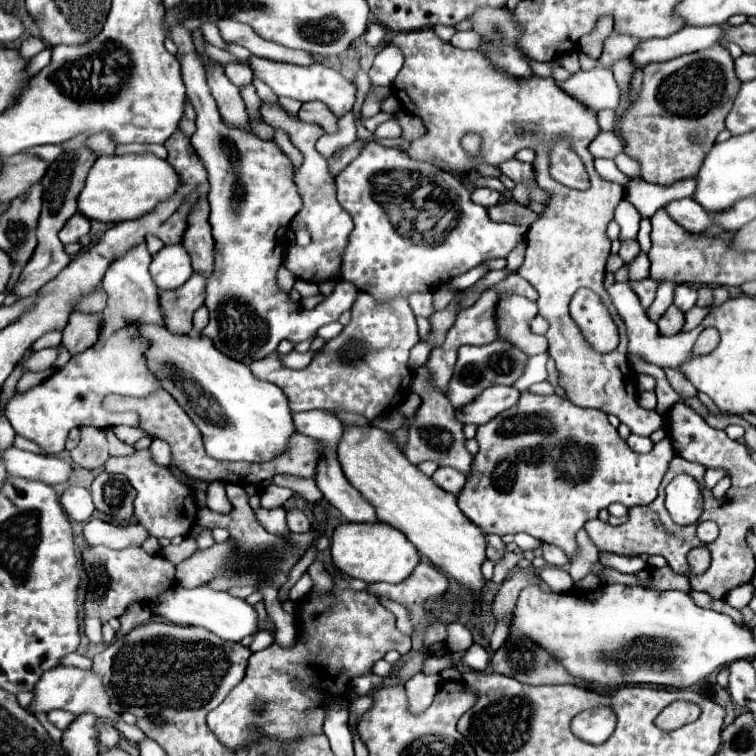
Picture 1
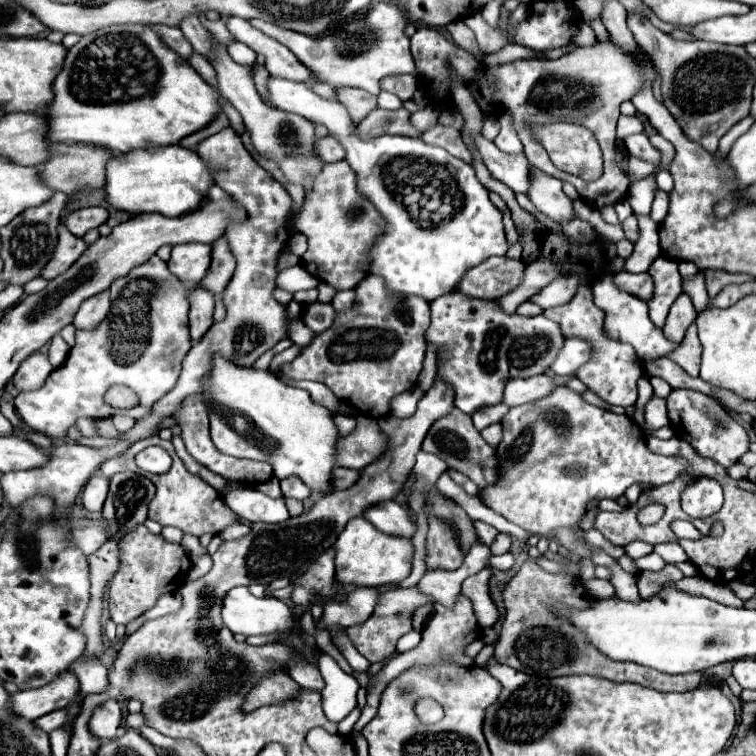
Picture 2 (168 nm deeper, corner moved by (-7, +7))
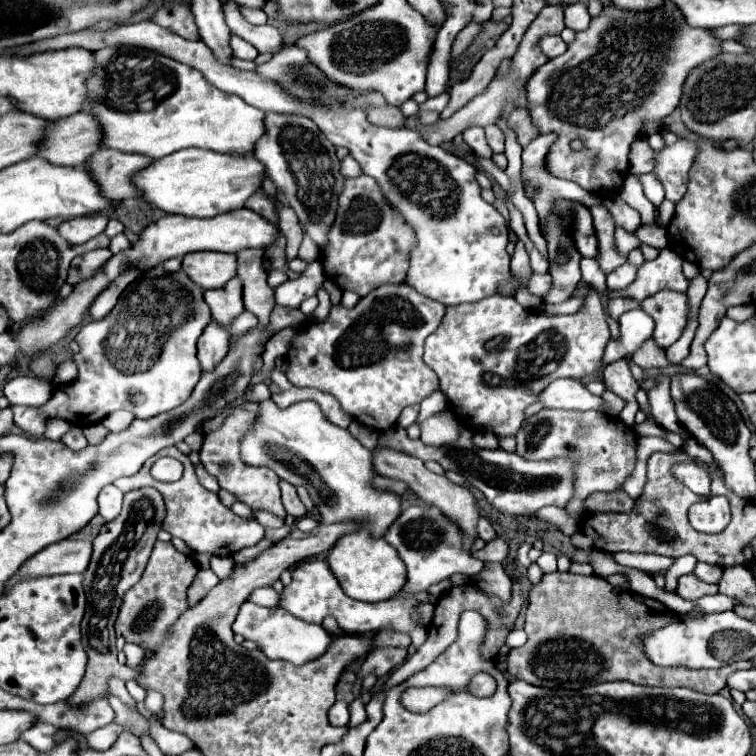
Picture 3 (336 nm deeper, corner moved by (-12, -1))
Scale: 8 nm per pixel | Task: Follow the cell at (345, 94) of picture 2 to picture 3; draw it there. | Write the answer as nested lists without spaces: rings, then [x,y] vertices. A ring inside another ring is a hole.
[[[386,106],[386,108],[368,108],[366,116],[372,124],[376,126],[386,126],[386,128],[402,128],[406,122],[406,116],[396,108],[396,106]]]

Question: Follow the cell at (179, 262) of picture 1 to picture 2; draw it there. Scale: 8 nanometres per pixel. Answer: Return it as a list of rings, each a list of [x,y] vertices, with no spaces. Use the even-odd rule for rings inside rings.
[[[177,244],[171,250],[169,270],[183,282],[197,284],[203,280],[211,264],[211,246],[209,244]]]

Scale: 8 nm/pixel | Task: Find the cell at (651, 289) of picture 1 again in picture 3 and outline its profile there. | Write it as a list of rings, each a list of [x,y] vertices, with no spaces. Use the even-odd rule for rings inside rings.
[[[614,298],[614,300],[608,302],[608,314],[610,314],[610,318],[618,320],[620,314],[624,314],[628,310],[634,310],[638,306],[640,306],[640,302],[636,302],[636,300],[630,300],[630,298]]]

